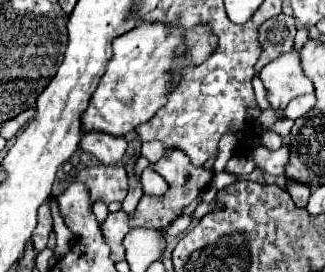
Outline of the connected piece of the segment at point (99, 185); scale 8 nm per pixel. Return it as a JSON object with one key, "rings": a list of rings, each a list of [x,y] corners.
{"rings":[[[98,165],[98,167],[88,167],[84,171],[78,171],[76,175],[68,175],[58,189],[66,189],[72,183],[84,183],[88,187],[90,201],[102,201],[106,205],[118,201],[122,203],[126,193],[128,193],[128,175],[124,165]]]}

